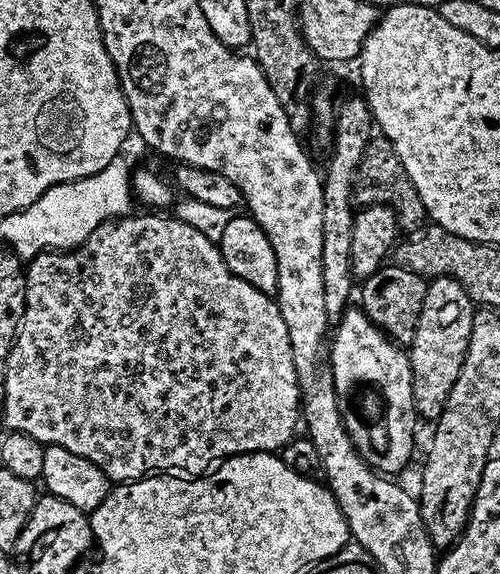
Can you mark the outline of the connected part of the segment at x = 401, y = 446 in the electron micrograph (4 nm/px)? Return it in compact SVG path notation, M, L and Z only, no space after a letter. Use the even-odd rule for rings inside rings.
M349 307L347 311L339 317L338 323L340 323L340 329L337 330L336 337L334 337L333 340L331 337L330 340L330 346L332 342L332 369L330 368L330 375L334 382L334 394L338 398L340 417L346 426L346 434L350 438L352 445L356 447L356 453L361 456L368 465L389 478L395 477L397 475L395 472L402 471L403 468L407 466L408 459L412 456L412 431L415 430L416 423L418 423L416 407L412 401L412 371L410 370L408 353L401 345L389 340L379 328L374 327L374 325L369 322L368 317L360 311L359 307Z

